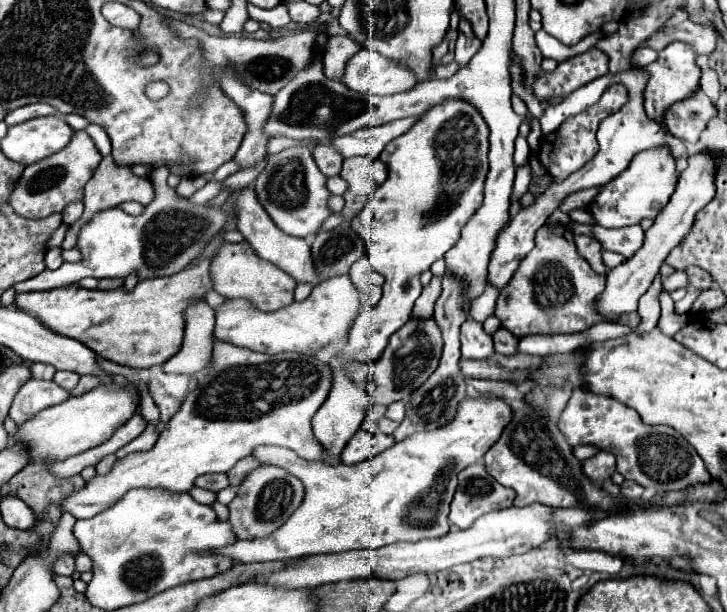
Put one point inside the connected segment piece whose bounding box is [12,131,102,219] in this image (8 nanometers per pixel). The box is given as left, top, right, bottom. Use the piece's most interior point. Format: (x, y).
(45, 188)

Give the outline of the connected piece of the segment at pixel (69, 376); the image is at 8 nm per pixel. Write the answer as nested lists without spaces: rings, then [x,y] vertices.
[[[56,371],[56,375],[54,375],[54,381],[66,391],[72,391],[78,385],[78,379],[80,379],[80,375],[72,373],[72,371]]]

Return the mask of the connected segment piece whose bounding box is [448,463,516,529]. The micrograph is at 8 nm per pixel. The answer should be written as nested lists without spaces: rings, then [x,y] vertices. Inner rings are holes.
[[[482,463],[466,467],[458,475],[458,489],[450,505],[448,521],[460,529],[468,529],[484,513],[512,507],[516,493],[502,487]]]

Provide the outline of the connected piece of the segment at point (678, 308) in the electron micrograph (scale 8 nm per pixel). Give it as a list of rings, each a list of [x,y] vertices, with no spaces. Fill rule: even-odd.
[[[688,291],[684,299],[680,299],[678,303],[674,303],[674,311],[676,311],[676,313],[686,313],[686,311],[692,307],[694,299],[698,297],[698,293],[700,293],[700,291]]]

